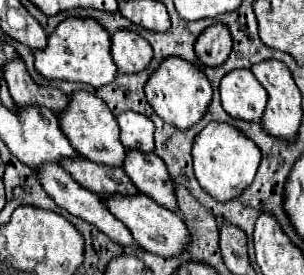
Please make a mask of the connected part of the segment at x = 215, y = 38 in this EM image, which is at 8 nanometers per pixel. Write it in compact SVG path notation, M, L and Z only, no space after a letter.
M213 24L199 34L195 52L203 66L219 66L229 58L231 44L233 40L227 24Z

